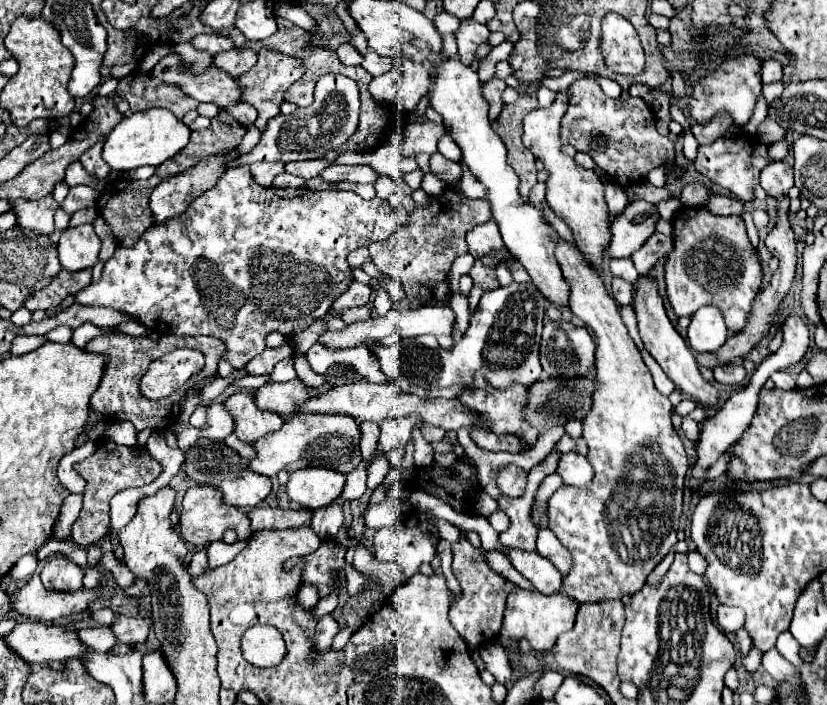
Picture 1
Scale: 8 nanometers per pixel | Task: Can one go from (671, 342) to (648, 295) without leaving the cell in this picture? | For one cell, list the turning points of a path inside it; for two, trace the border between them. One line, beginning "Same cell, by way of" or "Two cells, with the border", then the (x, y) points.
Same cell, by way of (662, 319)

